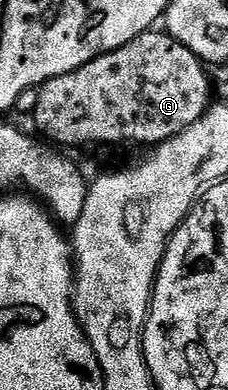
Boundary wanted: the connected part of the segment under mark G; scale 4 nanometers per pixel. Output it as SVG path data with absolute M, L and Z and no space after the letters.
M147 32L136 36L136 40L112 52L101 54L96 60L76 68L76 72L56 76L55 79L50 79L39 86L36 108L32 115L32 121L38 125L37 133L59 147L150 146L149 148L154 148L184 132L192 124L196 124L196 120L205 116L212 105L210 99L212 82L210 86L210 78L206 75L208 67L170 34L154 33Z

